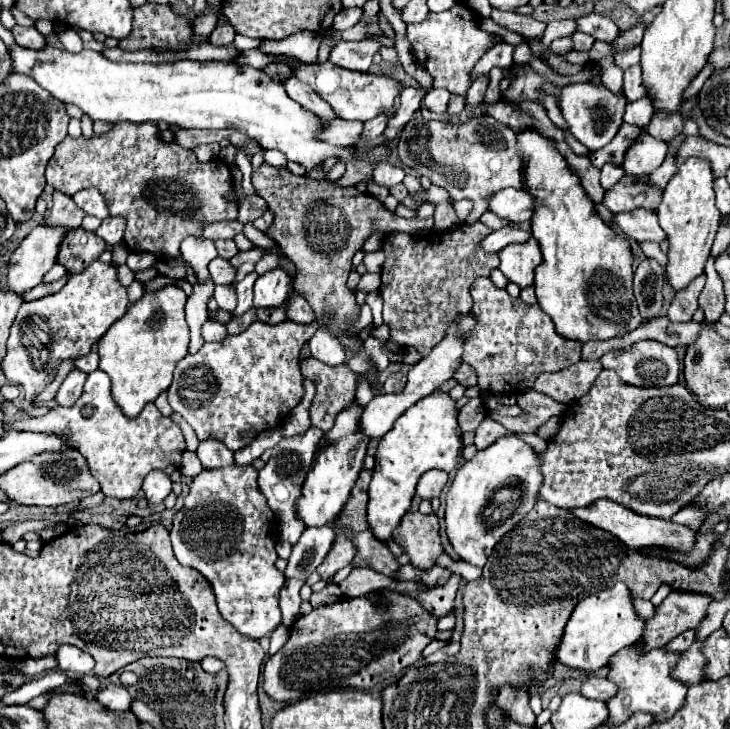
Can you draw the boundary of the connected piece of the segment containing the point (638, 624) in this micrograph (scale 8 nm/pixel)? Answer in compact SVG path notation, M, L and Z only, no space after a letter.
M616 582L612 588L592 594L584 598L580 604L576 604L572 618L564 628L564 642L560 642L558 662L572 668L582 668L584 672L596 672L608 664L608 658L612 654L640 640L644 630L646 620L638 616L638 612L634 610L628 586L624 582Z

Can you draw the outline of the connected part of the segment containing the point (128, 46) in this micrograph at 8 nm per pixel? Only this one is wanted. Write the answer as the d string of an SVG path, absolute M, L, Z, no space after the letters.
M146 4L134 10L134 24L128 38L120 40L120 48L134 52L140 48L178 48L184 42L198 42L188 20L172 12L168 4Z

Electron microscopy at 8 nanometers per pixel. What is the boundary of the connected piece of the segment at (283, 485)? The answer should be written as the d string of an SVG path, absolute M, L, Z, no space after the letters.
M312 426L304 434L296 434L296 436L280 440L272 448L272 458L266 462L266 466L260 470L260 476L258 476L260 490L262 490L262 494L266 494L268 506L272 508L272 512L278 518L280 538L286 540L286 542L290 542L292 546L300 540L300 534L306 530L304 520L300 520L300 516L296 512L296 500L302 494L302 484L304 484L306 472L312 466L312 460L314 460L314 454L318 450L318 442L320 442L322 436L324 436L324 432Z

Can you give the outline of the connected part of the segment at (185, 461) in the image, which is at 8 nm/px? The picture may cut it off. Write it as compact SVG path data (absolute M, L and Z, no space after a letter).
M186 450L184 456L182 456L182 468L180 468L180 472L182 472L184 476L192 476L192 478L194 478L200 470L202 470L202 464L198 462L198 456L196 456L194 452Z

